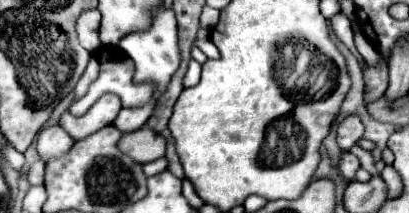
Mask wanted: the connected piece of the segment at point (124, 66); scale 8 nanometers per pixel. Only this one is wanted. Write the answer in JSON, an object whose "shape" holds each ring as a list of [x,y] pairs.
{"shape":[[[101,48],[97,52],[97,60],[99,76],[89,86],[87,94],[69,108],[73,116],[83,116],[89,106],[105,92],[117,94],[125,108],[139,108],[139,104],[145,104],[145,100],[153,96],[153,88],[149,88],[149,84],[137,84],[133,80],[135,66],[119,48]]]}

